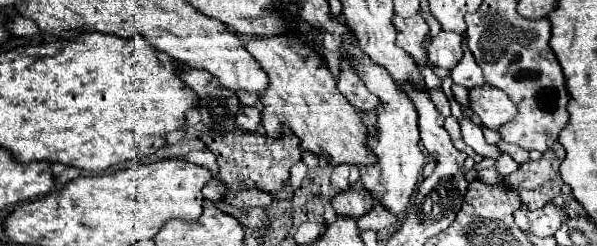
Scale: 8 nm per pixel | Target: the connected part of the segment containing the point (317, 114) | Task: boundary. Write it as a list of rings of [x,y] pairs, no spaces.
[[[294,33],[248,37],[244,47],[268,75],[268,87],[258,93],[258,97],[262,103],[262,127],[270,137],[280,137],[280,127],[288,125],[304,149],[312,153],[326,153],[330,163],[374,163],[374,155],[366,147],[368,131],[358,111],[336,91],[332,71],[302,37]]]

